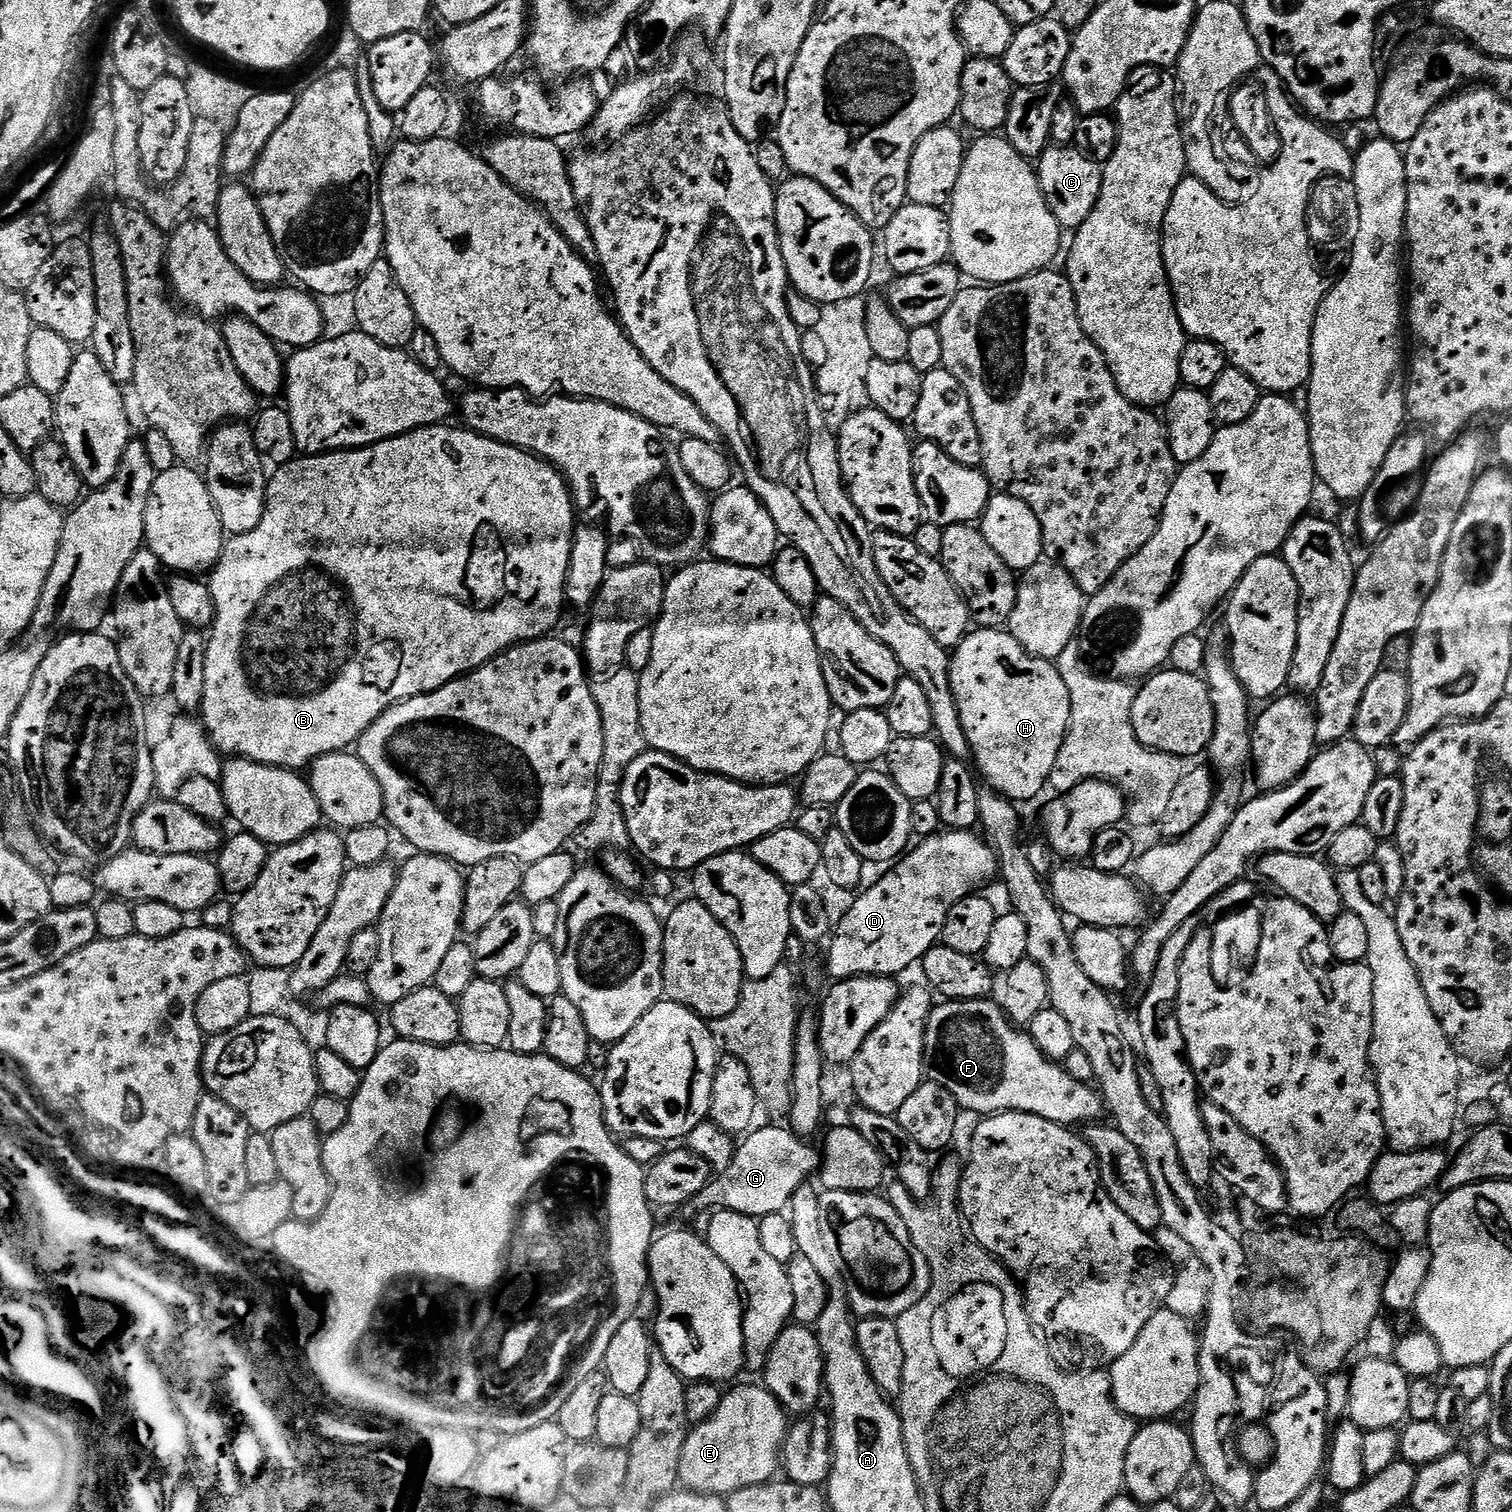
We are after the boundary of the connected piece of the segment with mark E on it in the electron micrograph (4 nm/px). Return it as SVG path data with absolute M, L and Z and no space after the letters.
M744 1384L733 1392L725 1391L715 1414L689 1431L679 1483L689 1492L725 1498L746 1486L769 1483L781 1467L789 1427L789 1413L766 1387Z

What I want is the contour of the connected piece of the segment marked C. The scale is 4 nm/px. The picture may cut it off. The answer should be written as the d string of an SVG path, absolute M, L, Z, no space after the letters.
M1049 146L1038 157L1035 165L1036 176L1040 180L1040 189L1060 223L1061 229L1075 230L1090 218L1094 206L1098 202L1098 194L1102 190L1104 173L1101 165L1091 156L1080 151L1075 146Z

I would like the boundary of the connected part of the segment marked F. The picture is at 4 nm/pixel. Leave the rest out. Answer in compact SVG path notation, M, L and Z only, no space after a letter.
M992 998L944 1000L933 1007L924 1035L927 1079L950 1090L961 1109L980 1112L981 1117L995 1116L998 1112L1025 1112L1065 1126L1099 1121L1096 1119L1106 1112L1104 1098L1099 1091L1091 1083L1083 1084L1070 1078L1070 1074L1059 1063L1047 1060L1027 1031L1013 1024L1003 1007L994 1001Z

